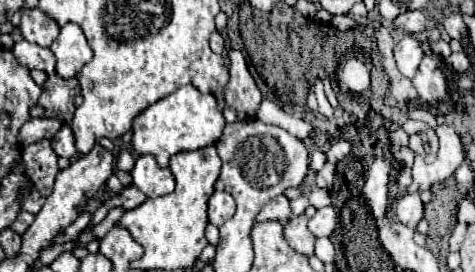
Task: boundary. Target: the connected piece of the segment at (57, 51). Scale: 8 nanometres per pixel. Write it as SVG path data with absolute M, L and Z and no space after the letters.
M66 24L60 28L60 34L50 50L56 56L56 72L60 78L78 76L82 66L92 58L92 48L84 38L82 28L76 24Z

